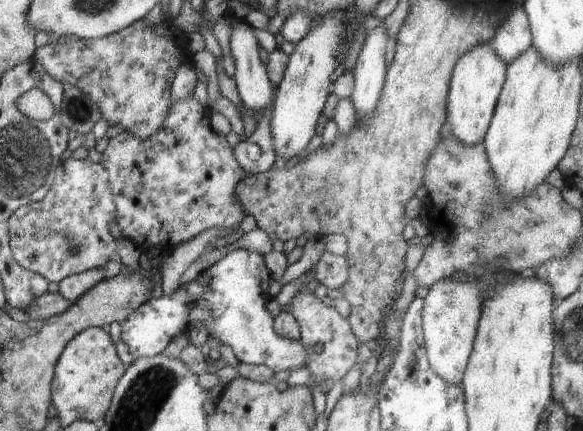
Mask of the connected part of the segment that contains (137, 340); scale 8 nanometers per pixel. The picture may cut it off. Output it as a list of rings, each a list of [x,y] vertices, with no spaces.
[[[244,249],[232,250],[211,267],[201,272],[193,281],[180,285],[171,296],[163,295],[162,298],[150,298],[136,312],[127,316],[121,323],[121,339],[128,346],[134,358],[153,357],[162,353],[168,343],[194,328],[196,322],[202,322],[210,336],[218,337],[222,343],[231,346],[240,363],[259,365],[264,364],[275,373],[280,370],[298,370],[304,367],[309,359],[305,346],[301,340],[292,340],[280,336],[273,325],[273,317],[268,313],[266,304],[270,296],[268,286],[272,281],[270,271],[266,268],[265,260],[261,254]]]

